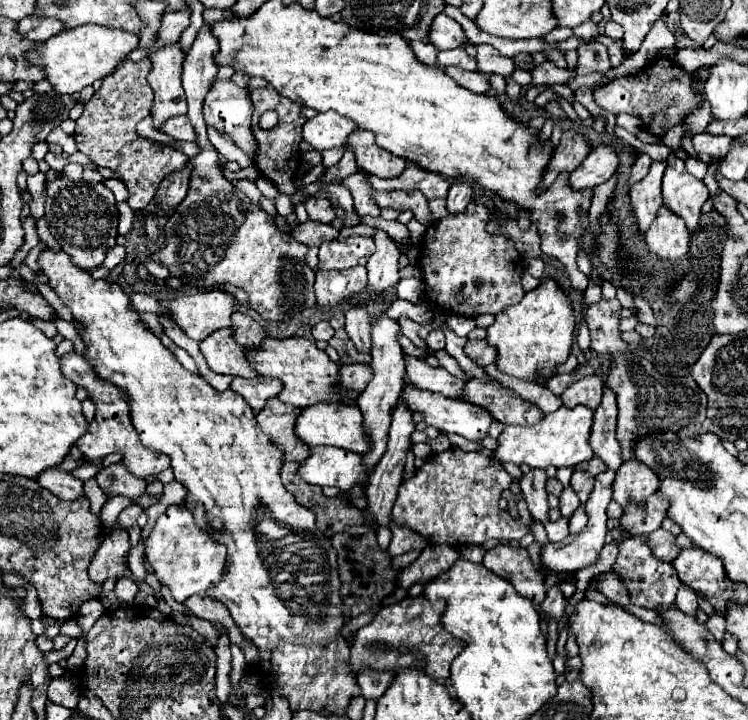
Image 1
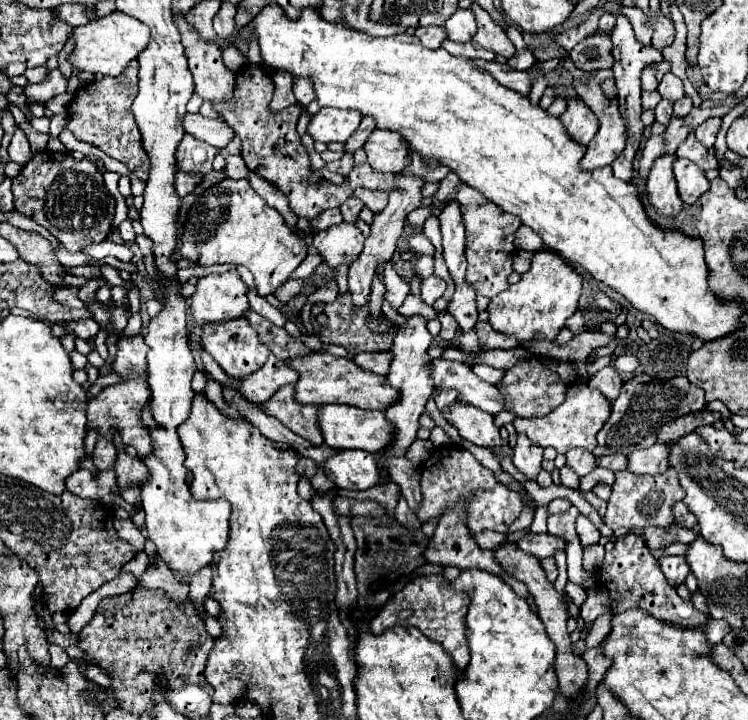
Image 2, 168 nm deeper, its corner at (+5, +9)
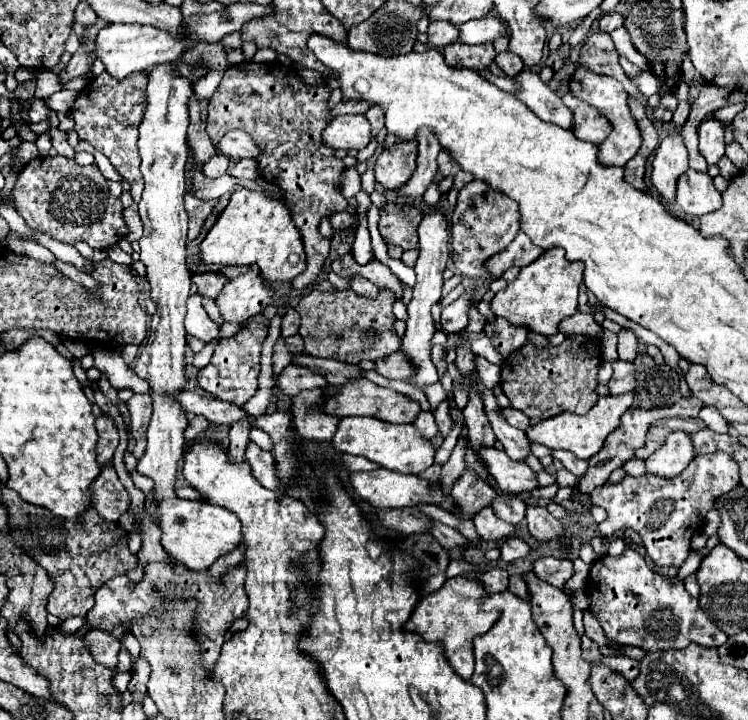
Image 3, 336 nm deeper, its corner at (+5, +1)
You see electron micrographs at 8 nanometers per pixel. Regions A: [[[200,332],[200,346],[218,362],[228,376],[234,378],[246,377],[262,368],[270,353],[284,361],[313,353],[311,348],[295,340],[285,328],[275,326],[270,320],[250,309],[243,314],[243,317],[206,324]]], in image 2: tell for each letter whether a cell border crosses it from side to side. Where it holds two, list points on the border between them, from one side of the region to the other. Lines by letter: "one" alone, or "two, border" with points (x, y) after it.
A: two, border (243, 317), (255, 331), (257, 338), (271, 352)

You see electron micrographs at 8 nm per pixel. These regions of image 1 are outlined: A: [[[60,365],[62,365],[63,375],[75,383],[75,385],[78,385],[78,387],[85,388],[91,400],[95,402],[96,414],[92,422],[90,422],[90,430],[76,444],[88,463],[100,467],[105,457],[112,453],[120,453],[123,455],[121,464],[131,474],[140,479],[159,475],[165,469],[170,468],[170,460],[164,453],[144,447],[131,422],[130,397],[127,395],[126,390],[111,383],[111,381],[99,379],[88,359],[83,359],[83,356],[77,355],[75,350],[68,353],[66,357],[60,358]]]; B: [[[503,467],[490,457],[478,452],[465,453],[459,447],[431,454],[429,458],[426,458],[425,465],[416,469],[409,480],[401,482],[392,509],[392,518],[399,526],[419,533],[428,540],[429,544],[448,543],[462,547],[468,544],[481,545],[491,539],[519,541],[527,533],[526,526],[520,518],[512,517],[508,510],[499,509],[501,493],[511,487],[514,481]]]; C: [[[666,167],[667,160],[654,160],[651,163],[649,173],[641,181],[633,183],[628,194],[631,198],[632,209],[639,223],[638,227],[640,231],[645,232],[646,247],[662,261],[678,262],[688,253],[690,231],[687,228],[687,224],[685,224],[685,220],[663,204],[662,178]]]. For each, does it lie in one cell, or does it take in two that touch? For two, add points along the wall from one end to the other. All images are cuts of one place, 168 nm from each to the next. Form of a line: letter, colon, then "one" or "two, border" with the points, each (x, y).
A: one
B: one
C: two, border (662, 203), (654, 218), (645, 232)

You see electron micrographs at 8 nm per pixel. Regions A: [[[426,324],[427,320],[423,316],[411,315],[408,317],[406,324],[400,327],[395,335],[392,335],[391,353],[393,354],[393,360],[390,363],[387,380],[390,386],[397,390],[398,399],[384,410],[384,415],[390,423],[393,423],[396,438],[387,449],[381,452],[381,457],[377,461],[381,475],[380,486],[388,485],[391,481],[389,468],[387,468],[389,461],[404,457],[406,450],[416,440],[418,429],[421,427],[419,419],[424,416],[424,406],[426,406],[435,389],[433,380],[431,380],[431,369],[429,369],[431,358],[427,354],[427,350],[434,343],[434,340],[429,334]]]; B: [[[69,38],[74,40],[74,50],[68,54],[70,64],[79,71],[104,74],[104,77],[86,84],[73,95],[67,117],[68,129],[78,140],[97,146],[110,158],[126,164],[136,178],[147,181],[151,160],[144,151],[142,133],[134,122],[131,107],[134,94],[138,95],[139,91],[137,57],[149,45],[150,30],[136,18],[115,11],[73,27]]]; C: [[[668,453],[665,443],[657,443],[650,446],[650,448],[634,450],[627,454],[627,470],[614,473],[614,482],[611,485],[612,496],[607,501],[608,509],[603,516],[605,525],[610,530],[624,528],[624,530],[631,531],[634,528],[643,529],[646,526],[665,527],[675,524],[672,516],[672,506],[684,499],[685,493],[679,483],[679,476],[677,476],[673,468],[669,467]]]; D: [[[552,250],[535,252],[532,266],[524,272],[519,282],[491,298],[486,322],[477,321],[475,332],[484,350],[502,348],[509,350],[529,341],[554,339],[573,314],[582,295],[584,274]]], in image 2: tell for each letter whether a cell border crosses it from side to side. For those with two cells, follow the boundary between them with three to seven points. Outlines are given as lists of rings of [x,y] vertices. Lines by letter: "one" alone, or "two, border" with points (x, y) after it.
A: one
B: two, border (136, 59), (131, 60), (118, 75), (104, 75)
C: two, border (668, 466), (663, 472), (654, 474), (636, 474), (627, 468)
D: two, border (488, 321), (496, 331), (507, 336), (513, 336), (519, 344)

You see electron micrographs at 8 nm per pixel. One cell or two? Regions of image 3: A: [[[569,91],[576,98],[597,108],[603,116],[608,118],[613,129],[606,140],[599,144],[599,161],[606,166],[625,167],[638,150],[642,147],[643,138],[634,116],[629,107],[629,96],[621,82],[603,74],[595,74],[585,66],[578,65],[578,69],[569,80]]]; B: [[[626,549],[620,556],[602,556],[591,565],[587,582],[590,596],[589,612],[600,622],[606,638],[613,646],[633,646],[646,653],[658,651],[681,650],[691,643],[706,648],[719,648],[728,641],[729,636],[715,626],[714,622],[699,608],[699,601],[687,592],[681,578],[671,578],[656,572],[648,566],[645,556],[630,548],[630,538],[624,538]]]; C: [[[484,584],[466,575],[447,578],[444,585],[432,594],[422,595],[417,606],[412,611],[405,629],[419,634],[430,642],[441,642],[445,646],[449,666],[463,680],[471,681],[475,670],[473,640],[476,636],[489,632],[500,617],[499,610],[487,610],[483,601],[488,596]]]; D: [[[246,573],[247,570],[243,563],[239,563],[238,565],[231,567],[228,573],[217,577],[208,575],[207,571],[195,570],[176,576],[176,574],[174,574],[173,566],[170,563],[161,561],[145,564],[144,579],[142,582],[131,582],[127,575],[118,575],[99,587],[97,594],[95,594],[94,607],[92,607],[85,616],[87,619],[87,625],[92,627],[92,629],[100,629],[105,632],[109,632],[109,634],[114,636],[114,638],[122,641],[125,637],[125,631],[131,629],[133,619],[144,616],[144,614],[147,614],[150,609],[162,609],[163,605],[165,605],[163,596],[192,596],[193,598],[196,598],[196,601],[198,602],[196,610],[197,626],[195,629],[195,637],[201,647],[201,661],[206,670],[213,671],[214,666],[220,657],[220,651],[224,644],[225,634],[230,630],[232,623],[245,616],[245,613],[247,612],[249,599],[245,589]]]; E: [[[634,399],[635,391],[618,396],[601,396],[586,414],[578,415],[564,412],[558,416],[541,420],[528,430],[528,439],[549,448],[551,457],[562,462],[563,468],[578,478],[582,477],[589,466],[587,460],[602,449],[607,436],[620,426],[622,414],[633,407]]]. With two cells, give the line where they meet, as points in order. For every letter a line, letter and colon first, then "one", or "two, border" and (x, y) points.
A: one
B: one
C: one
D: one
E: two, border (551, 451), (553, 449), (566, 449), (577, 457), (586, 460)

